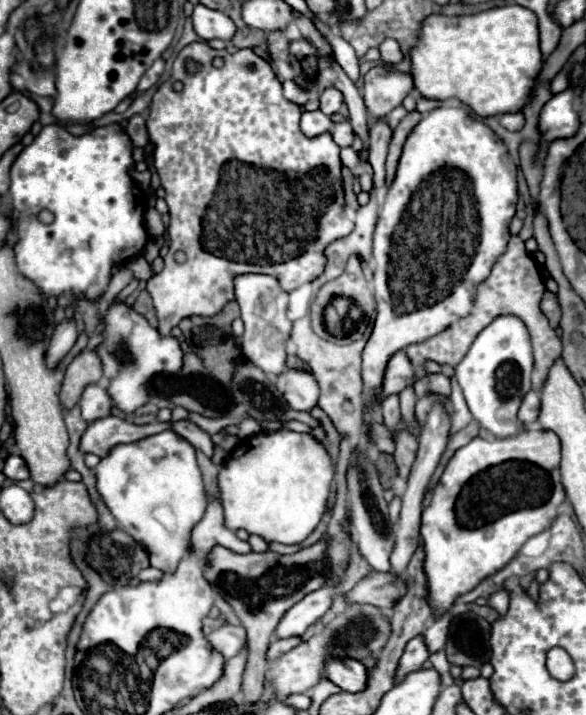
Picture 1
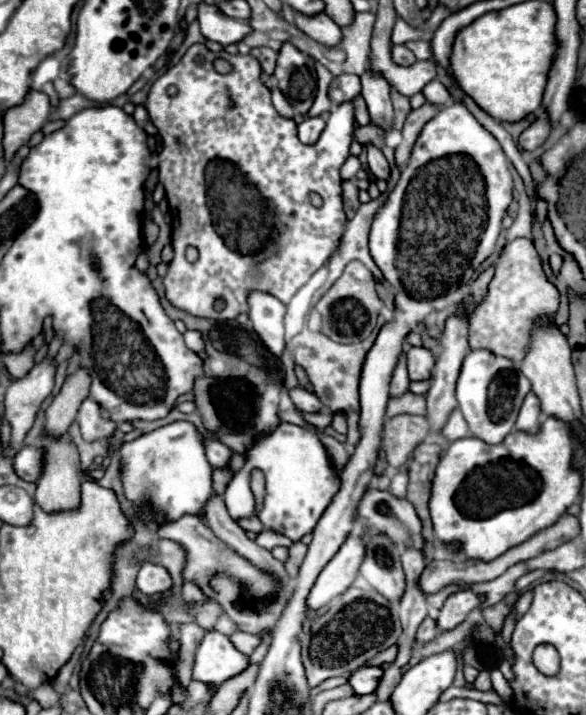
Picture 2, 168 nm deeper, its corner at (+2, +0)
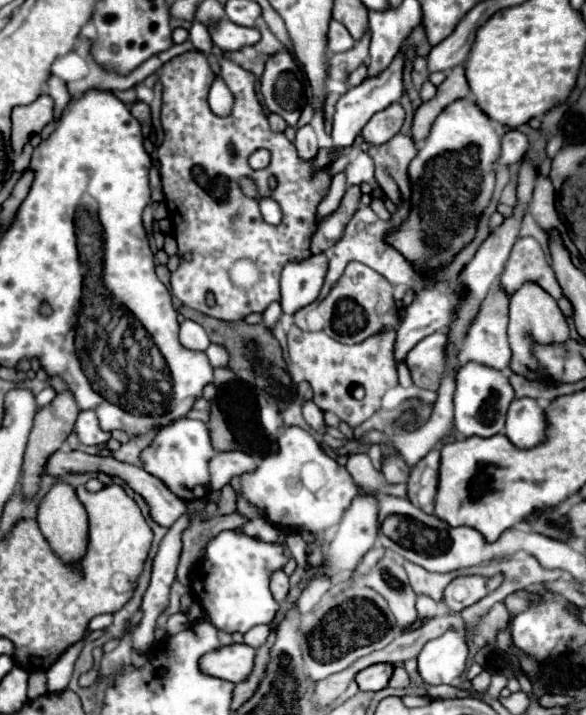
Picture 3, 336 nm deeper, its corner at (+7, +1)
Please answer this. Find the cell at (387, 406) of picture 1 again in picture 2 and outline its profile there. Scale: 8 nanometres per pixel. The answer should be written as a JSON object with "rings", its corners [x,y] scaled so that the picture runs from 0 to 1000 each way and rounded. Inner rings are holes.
{"rings":[[[698,481],[688,484],[688,492],[681,498],[681,506],[671,517],[671,531],[667,531],[667,554],[684,554],[698,545],[698,526],[695,526],[695,490],[698,490]]]}

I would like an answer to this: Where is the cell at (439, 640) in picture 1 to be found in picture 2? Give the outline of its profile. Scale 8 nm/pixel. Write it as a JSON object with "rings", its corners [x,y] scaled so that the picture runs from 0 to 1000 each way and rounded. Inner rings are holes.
{"rings":[[[783,825],[776,831],[770,831],[753,856],[749,856],[749,864],[746,864],[746,876],[756,878],[756,881],[770,881],[776,878],[780,873],[787,873],[794,867],[794,862],[814,850],[821,845],[817,834],[807,828],[807,825]]]}

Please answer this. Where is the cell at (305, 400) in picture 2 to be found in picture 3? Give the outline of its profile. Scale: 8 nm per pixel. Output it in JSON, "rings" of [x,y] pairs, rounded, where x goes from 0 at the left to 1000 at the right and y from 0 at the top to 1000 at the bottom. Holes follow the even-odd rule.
{"rings":[[[522,561],[522,564],[515,566],[515,578],[519,578],[522,592],[526,592],[536,603],[546,603],[546,606],[556,603],[553,583],[549,583],[549,572],[543,572],[543,566],[536,566],[536,561]]]}

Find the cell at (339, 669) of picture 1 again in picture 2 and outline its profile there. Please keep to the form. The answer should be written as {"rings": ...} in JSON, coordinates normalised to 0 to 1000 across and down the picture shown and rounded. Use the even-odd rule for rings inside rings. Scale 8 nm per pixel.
{"rings":[[[619,931],[619,934],[613,934],[613,937],[596,948],[596,957],[602,959],[606,971],[619,973],[619,971],[633,971],[633,968],[647,959],[650,945],[654,945],[654,934]]]}

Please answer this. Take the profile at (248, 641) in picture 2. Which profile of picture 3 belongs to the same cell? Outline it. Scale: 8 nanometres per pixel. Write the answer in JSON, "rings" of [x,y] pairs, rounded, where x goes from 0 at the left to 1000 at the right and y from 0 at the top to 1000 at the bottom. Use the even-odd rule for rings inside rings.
{"rings":[[[437,874],[437,877],[430,877],[427,883],[416,885],[416,899],[437,908],[437,905],[444,905],[444,902],[454,897],[457,888],[461,888],[457,874]]]}

